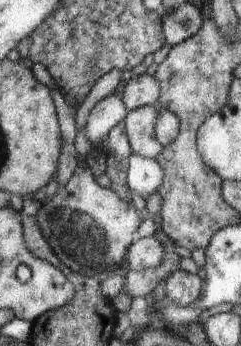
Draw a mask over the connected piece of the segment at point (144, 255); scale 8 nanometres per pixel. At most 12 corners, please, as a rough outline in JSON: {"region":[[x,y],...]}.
{"region":[[153,235],[137,236],[126,262],[134,271],[157,268],[163,246]]}

